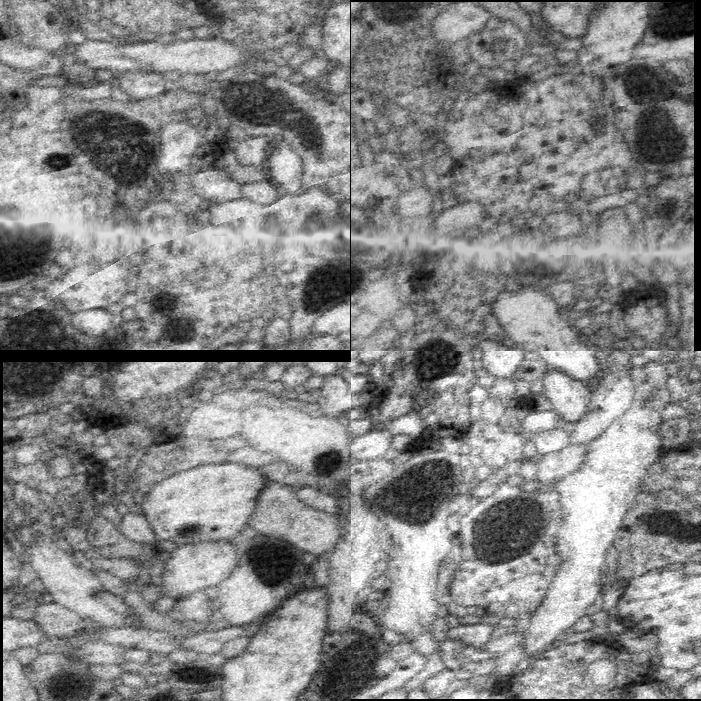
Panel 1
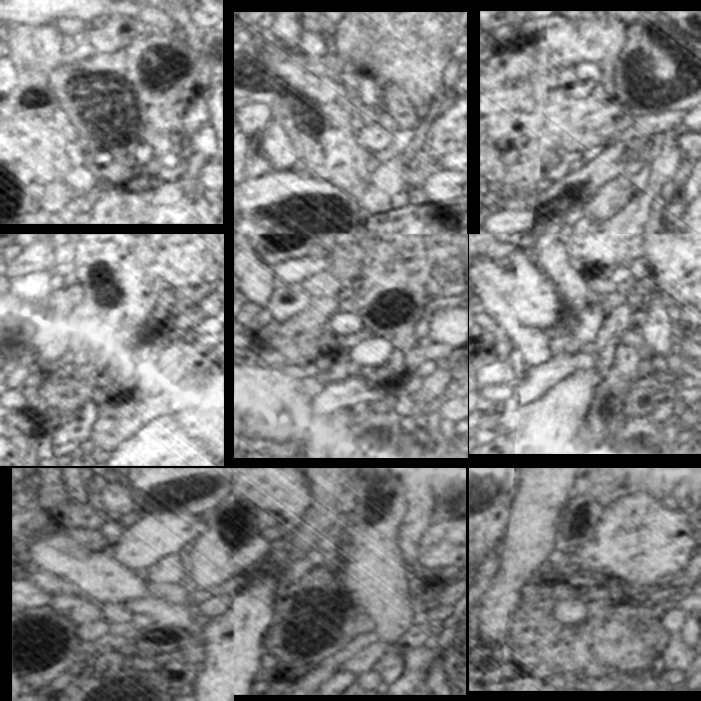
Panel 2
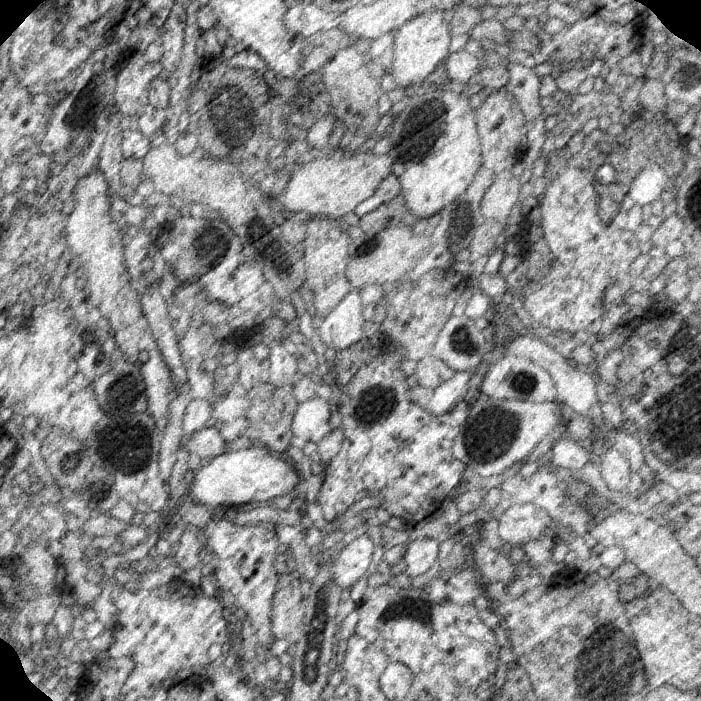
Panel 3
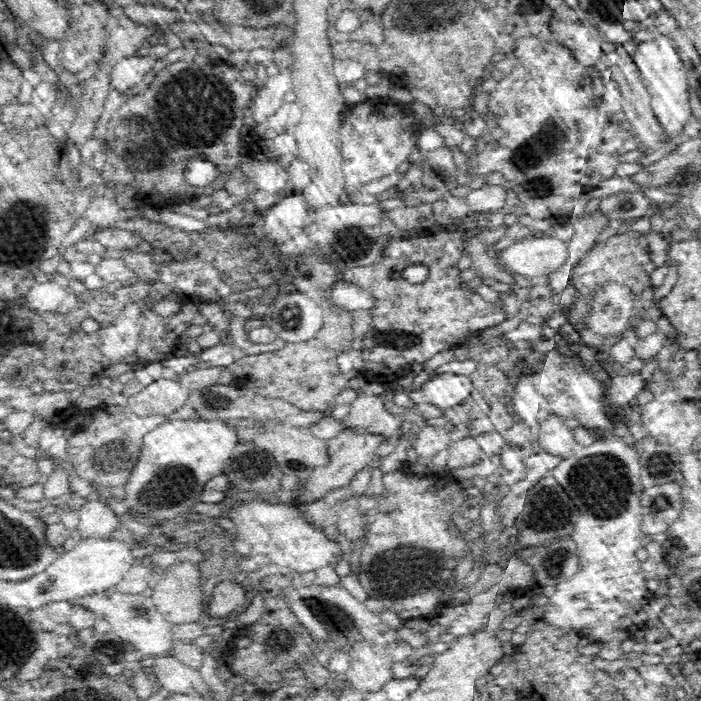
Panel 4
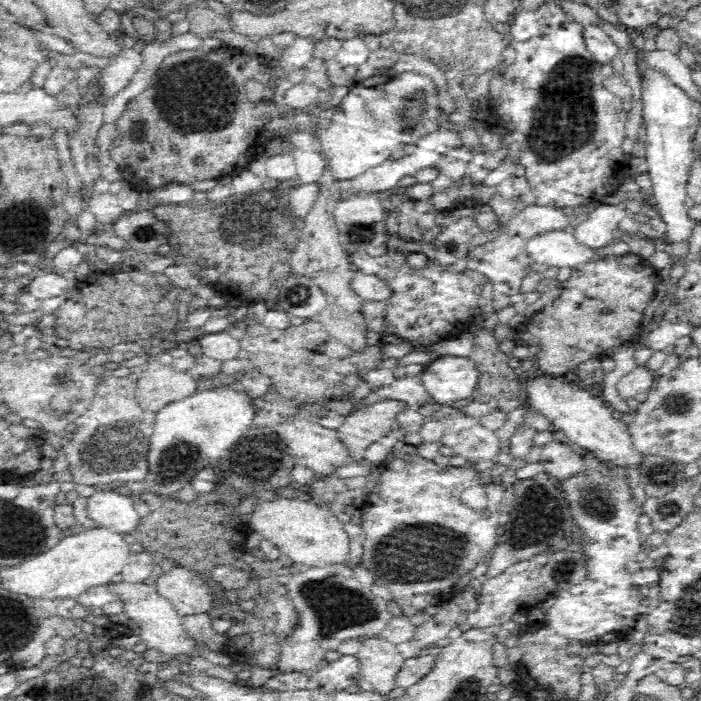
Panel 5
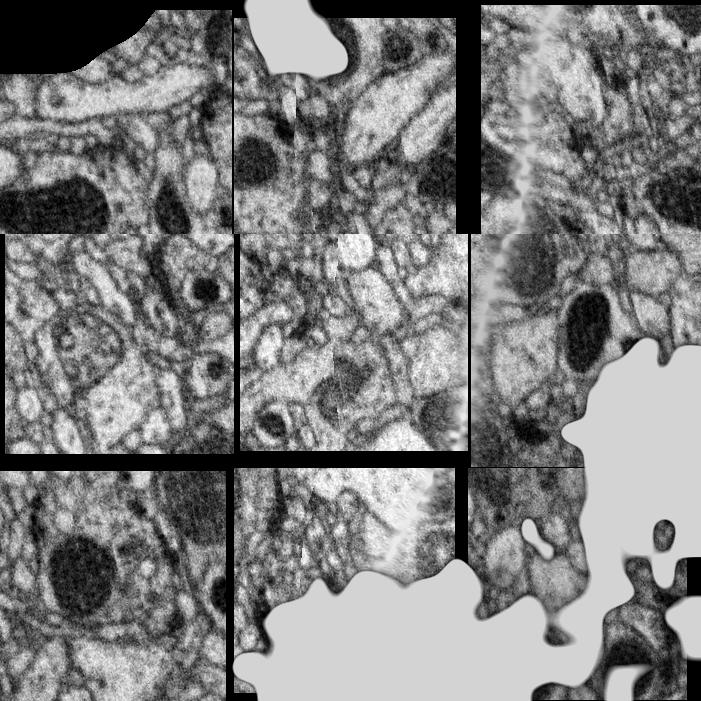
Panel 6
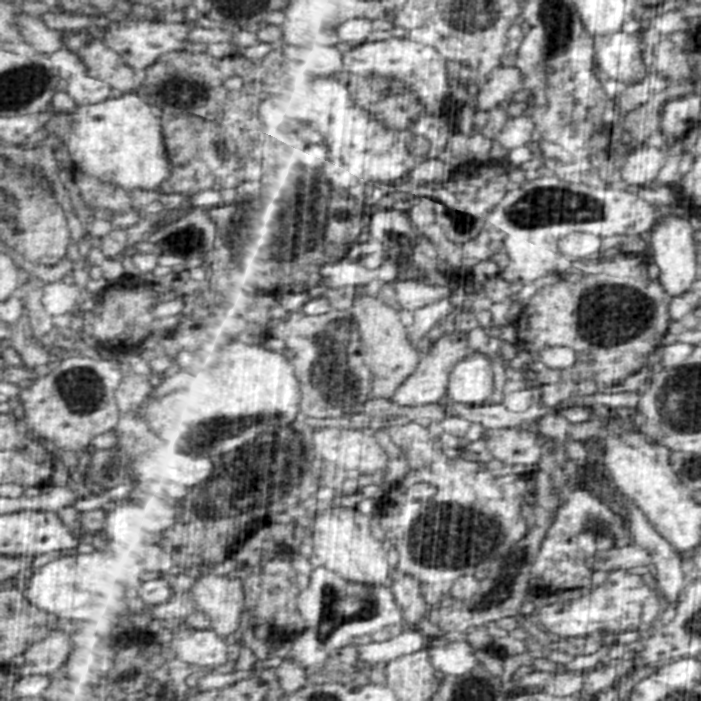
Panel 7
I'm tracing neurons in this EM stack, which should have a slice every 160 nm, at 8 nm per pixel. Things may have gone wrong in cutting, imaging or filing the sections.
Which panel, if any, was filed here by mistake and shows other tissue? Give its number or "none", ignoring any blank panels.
none

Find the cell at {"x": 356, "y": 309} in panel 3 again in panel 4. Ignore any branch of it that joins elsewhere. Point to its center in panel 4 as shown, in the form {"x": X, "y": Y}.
{"x": 366, "y": 416}

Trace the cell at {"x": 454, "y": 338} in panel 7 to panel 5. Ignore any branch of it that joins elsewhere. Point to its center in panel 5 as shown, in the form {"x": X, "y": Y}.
{"x": 373, "y": 422}

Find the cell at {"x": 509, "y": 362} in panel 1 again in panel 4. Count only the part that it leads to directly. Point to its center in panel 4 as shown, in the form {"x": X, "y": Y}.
{"x": 445, "y": 391}

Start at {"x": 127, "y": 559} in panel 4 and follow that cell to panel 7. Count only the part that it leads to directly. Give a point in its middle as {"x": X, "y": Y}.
{"x": 76, "y": 588}

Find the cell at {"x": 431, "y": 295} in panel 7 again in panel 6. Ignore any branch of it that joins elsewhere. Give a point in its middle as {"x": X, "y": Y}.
{"x": 268, "y": 351}

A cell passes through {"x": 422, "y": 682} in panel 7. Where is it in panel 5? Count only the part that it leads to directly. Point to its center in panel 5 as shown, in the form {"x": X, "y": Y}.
{"x": 379, "y": 661}

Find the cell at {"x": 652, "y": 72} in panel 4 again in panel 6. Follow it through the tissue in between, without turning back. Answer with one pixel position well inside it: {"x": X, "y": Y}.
{"x": 59, "y": 95}

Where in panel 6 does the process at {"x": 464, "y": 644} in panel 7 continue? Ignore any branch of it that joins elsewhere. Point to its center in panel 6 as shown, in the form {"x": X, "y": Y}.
{"x": 640, "y": 237}

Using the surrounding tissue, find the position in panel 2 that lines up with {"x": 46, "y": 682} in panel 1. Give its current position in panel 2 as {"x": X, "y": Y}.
{"x": 20, "y": 646}

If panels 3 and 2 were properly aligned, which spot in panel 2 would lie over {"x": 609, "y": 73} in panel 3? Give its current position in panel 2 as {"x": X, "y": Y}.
{"x": 1, "y": 393}

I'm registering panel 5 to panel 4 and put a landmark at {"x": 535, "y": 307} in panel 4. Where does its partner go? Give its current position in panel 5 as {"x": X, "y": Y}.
{"x": 538, "y": 295}

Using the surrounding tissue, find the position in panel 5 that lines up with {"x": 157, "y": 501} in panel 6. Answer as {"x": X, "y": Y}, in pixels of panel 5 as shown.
{"x": 261, "y": 176}

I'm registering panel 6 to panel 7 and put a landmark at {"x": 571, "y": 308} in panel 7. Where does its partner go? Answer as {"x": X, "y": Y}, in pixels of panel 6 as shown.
{"x": 252, "y": 207}

